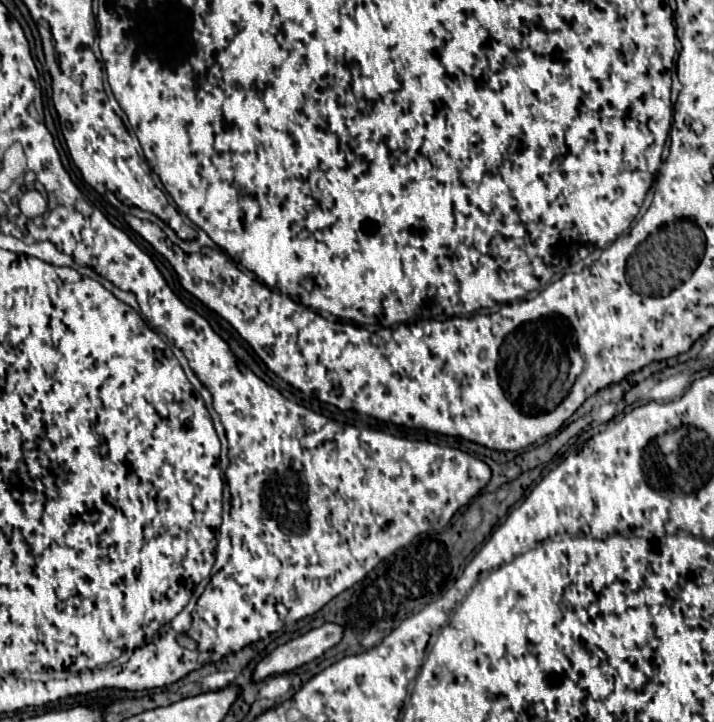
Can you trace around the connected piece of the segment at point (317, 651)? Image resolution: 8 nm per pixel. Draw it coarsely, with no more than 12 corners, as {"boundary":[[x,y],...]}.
{"boundary":[[334,622],[278,646],[254,670],[254,680],[290,672],[344,636]]}

